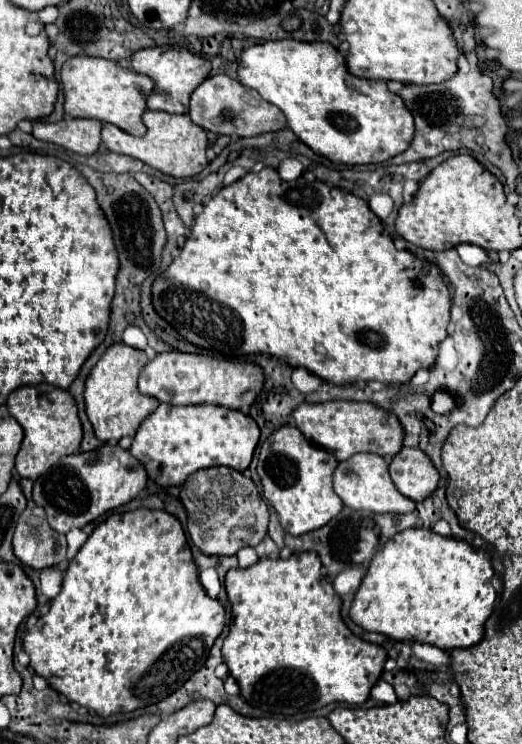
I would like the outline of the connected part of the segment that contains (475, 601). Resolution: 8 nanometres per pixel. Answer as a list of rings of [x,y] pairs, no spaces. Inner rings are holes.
[[[426,528],[398,532],[370,560],[360,588],[350,606],[350,618],[368,632],[380,632],[394,640],[412,640],[438,646],[442,650],[468,648],[484,636],[484,622],[492,614],[496,590],[490,584],[494,576],[490,556],[484,548],[474,548],[464,540],[444,538]]]

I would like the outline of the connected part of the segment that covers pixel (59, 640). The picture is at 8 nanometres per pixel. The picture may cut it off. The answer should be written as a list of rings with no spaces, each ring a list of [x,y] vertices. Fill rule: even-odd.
[[[134,510],[134,512],[126,512],[120,516],[110,516],[106,522],[102,522],[86,540],[86,544],[78,550],[78,554],[72,558],[66,574],[64,574],[64,582],[62,582],[62,590],[60,594],[50,602],[50,610],[48,614],[40,616],[38,622],[28,628],[26,638],[24,638],[24,650],[30,656],[30,668],[46,678],[46,682],[50,684],[52,690],[56,690],[58,694],[66,696],[68,702],[76,702],[80,706],[84,706],[88,712],[96,714],[96,716],[112,716],[112,714],[126,714],[150,704],[156,704],[164,698],[168,698],[170,694],[174,694],[196,670],[200,670],[200,666],[204,666],[210,648],[214,644],[214,640],[220,636],[224,628],[224,608],[220,606],[218,600],[212,600],[206,596],[204,588],[200,586],[198,580],[198,570],[196,564],[192,560],[192,552],[190,546],[186,542],[184,530],[180,526],[180,522],[168,514],[168,512],[160,512],[160,510]]]

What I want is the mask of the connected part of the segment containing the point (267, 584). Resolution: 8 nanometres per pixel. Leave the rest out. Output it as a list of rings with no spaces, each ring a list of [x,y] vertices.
[[[294,552],[286,560],[262,558],[250,568],[228,570],[224,588],[232,604],[234,622],[222,644],[224,664],[240,686],[240,694],[266,712],[292,716],[318,710],[330,702],[364,704],[382,674],[386,650],[354,636],[340,616],[342,600],[332,584],[320,574],[316,552]]]

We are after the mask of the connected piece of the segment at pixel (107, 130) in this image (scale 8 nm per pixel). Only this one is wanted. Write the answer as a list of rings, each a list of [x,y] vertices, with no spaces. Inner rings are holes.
[[[146,110],[142,116],[142,122],[146,126],[144,136],[130,136],[124,130],[120,130],[118,126],[104,124],[102,144],[110,152],[142,160],[144,164],[152,166],[154,170],[174,176],[174,178],[192,178],[192,176],[198,176],[206,168],[208,138],[206,138],[206,132],[188,118],[188,114],[168,114],[168,112]]]

